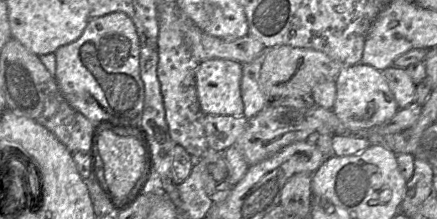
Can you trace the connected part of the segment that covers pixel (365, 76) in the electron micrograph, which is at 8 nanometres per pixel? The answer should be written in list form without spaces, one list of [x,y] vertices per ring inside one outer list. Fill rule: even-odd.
[[[362,62],[345,66],[335,78],[333,112],[349,132],[367,132],[393,118],[400,109],[383,72]]]

